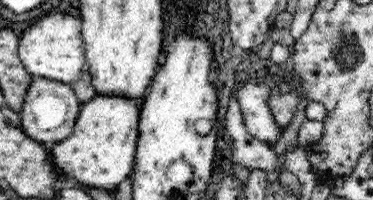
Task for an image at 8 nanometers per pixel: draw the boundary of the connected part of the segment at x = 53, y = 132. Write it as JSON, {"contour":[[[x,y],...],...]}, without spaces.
{"contour":[[[43,77],[32,79],[23,108],[20,110],[21,127],[25,135],[43,144],[46,142],[61,143],[73,134],[74,126],[79,116],[82,104],[77,99],[77,93],[70,84]]]}

